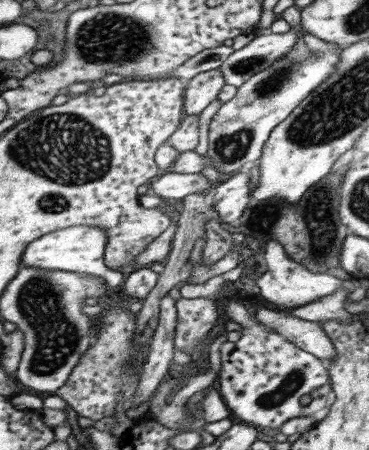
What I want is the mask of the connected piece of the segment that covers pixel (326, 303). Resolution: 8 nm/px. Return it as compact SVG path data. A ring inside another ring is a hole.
M336 289L332 295L326 295L326 297L312 301L312 303L302 305L302 307L296 307L296 309L288 312L288 315L318 323L330 320L347 323L352 318L352 315L343 308L343 303L346 296L348 296L348 292L350 291Z

